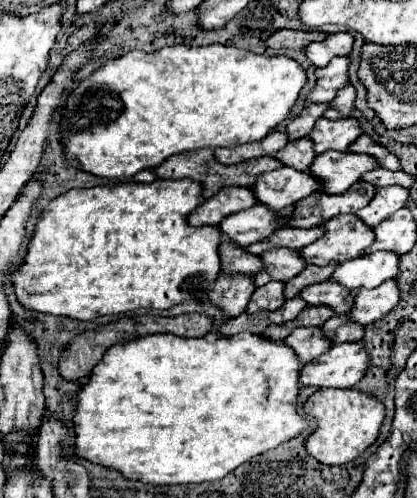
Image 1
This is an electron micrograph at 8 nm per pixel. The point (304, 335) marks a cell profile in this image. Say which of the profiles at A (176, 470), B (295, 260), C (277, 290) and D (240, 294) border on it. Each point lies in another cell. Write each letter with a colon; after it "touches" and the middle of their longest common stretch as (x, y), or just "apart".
A: touches (294, 351)
B: apart
C: apart
D: apart

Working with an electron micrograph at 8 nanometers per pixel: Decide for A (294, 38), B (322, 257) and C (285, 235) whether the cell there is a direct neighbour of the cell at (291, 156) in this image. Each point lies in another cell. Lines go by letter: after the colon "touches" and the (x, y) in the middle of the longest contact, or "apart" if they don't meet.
A: apart
B: apart
C: apart

